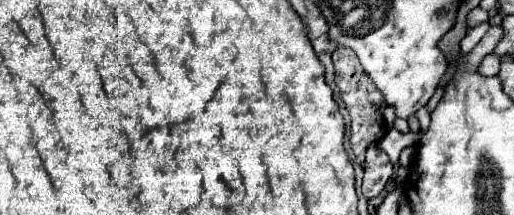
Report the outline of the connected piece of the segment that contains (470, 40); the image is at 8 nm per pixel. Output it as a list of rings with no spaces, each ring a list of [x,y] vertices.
[[[482,22],[482,24],[478,24],[476,28],[472,28],[472,30],[468,30],[468,34],[464,36],[464,40],[460,42],[460,46],[462,46],[462,52],[464,54],[468,54],[480,40],[482,40],[482,36],[488,32],[488,28],[490,28],[490,24],[488,22]]]

